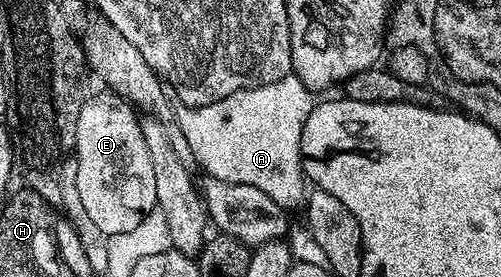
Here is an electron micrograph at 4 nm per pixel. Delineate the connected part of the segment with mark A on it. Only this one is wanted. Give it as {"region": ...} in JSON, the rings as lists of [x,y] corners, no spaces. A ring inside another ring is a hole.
{"region":[[[291,74],[268,86],[256,86],[240,90],[236,94],[228,94],[228,98],[220,98],[220,102],[212,102],[208,106],[179,107],[176,124],[182,129],[184,138],[188,138],[195,165],[199,169],[202,167],[207,177],[244,186],[256,186],[256,190],[264,190],[264,194],[268,194],[268,198],[272,198],[272,202],[276,202],[281,208],[301,209],[308,196],[308,181],[302,171],[300,138],[302,124],[308,122],[308,114],[316,103],[314,96],[315,93],[306,88],[298,76]]]}

